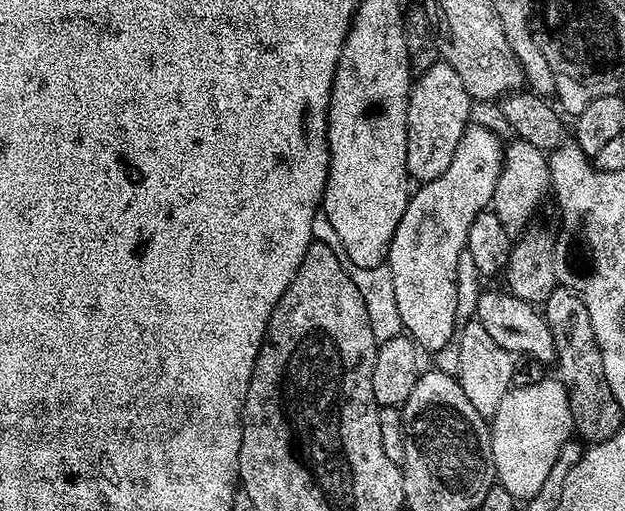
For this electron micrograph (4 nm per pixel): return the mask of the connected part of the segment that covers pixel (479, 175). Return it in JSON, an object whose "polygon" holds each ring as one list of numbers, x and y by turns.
{"polygon":[[471,123,460,143,456,143,456,155,452,155,448,171,419,184,418,190,409,194,396,235,392,235,388,264,392,271,392,287,396,290,400,323,419,350,437,351,447,348,455,340,460,325,456,311,460,255,466,252,472,219,487,212,493,202,503,156,504,141,488,126]]}

